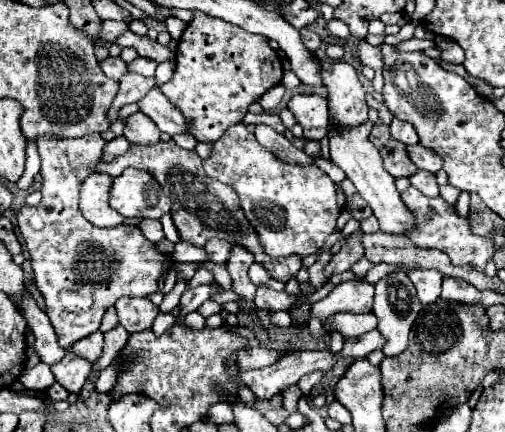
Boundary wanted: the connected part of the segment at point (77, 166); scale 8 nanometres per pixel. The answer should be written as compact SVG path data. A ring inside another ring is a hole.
M90 133L78 139L60 139L60 137L40 137L38 153L42 157L42 201L36 207L22 207L18 211L18 227L24 235L26 249L30 251L34 281L40 293L46 299L46 313L50 317L52 327L56 329L58 343L68 349L76 341L96 333L100 329L100 321L104 311L114 305L122 295L132 297L148 297L158 291L158 279L172 267L170 255L166 257L156 249L152 241L148 241L140 227L134 225L118 225L110 229L94 227L90 221L84 221L84 215L78 207L78 191L88 175L94 173L96 161L102 155L104 139L100 133Z

